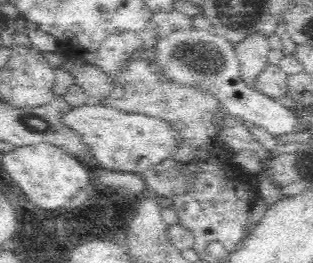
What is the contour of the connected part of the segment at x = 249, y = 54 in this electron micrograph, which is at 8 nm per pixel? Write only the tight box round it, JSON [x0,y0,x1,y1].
[234,32,269,84]

